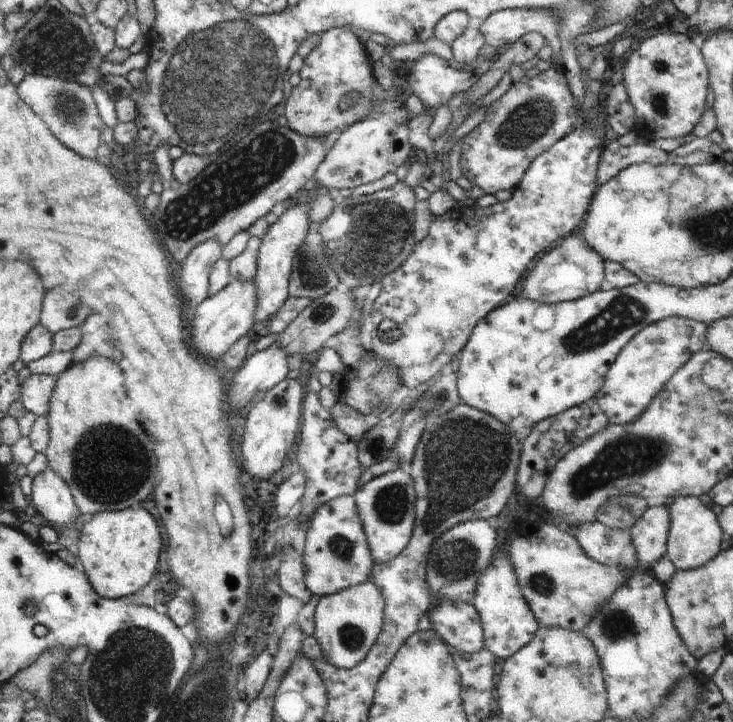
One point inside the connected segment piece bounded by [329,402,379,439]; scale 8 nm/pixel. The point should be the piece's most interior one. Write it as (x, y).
(353, 423)

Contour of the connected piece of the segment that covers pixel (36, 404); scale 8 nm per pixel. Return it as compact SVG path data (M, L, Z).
M31 374L22 380L20 386L20 401L28 412L34 412L38 417L48 414L48 400L52 394L57 375Z

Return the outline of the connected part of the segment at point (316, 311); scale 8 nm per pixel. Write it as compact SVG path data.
M342 287L336 288L332 292L310 301L310 304L286 326L286 330L275 335L275 343L280 348L284 348L284 352L288 356L302 354L313 358L322 350L328 338L336 336L348 326L354 308L356 308L354 294Z

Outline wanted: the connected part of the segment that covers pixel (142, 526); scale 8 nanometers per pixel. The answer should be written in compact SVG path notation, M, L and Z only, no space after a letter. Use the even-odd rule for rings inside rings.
M144 506L121 511L104 511L87 517L80 524L80 536L74 552L98 596L124 599L142 590L158 571L164 540L158 523Z

